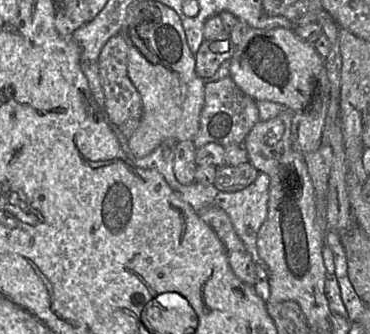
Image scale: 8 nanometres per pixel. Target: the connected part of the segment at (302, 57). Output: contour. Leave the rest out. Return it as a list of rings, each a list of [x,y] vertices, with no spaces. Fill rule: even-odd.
[[[249,27],[230,63],[229,75],[244,93],[257,102],[273,101],[299,112],[313,99],[324,58],[312,43],[300,38],[292,29]]]

